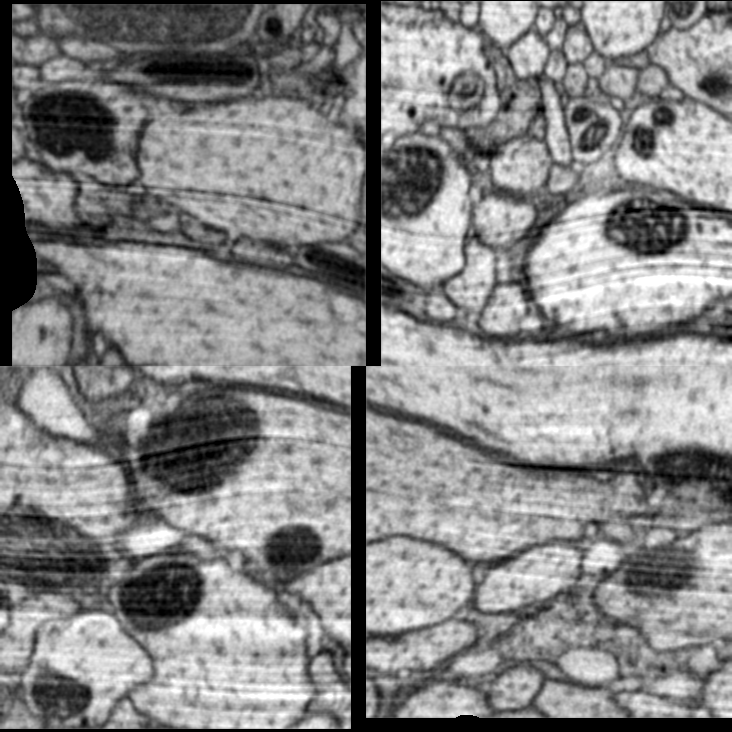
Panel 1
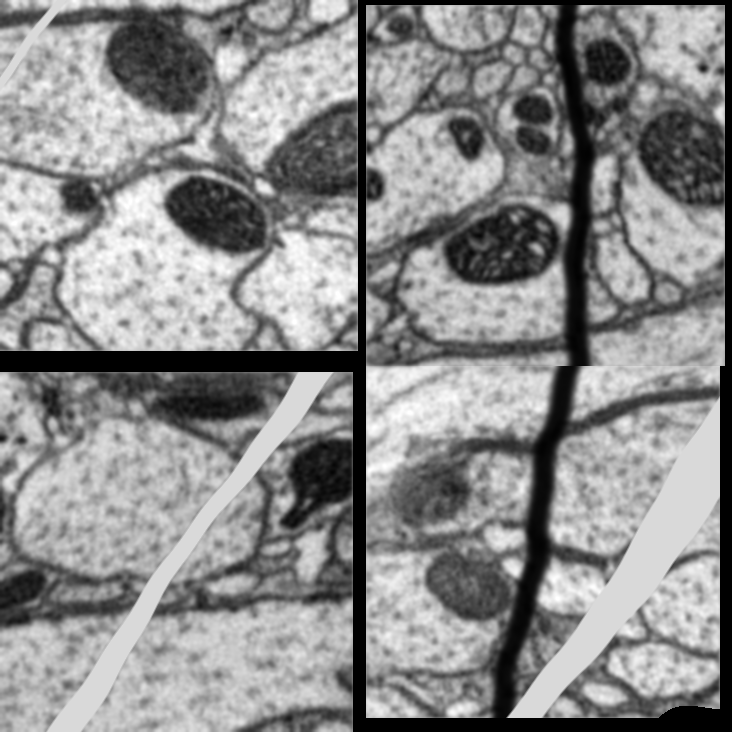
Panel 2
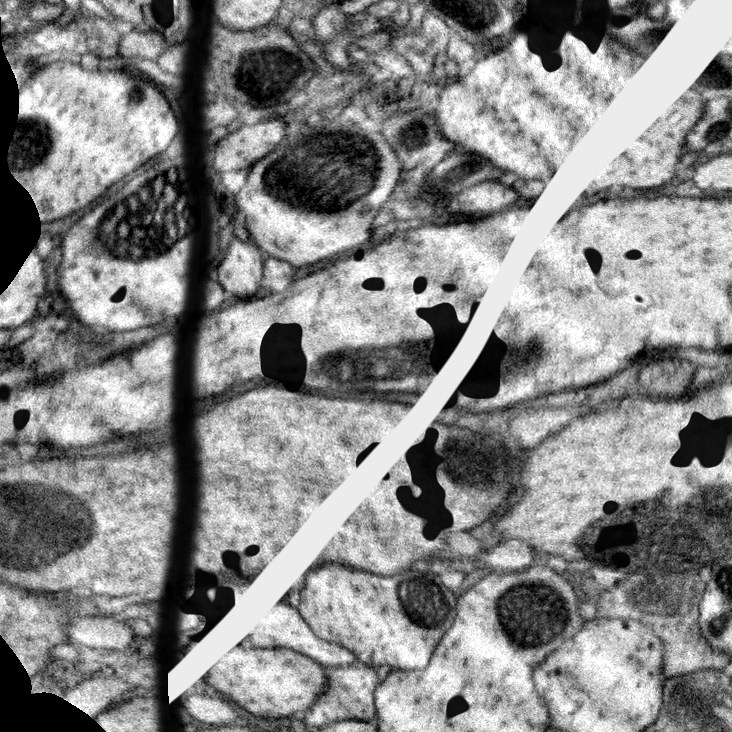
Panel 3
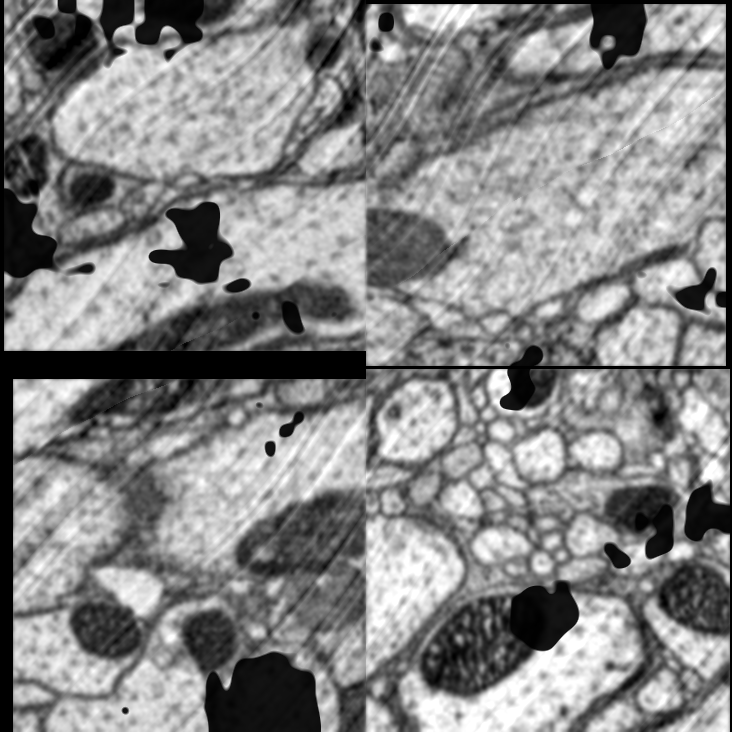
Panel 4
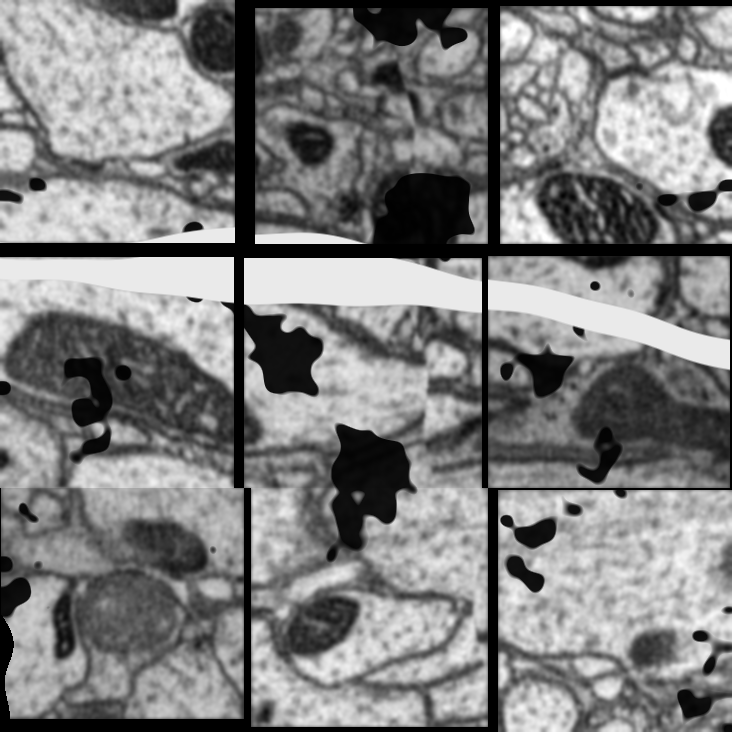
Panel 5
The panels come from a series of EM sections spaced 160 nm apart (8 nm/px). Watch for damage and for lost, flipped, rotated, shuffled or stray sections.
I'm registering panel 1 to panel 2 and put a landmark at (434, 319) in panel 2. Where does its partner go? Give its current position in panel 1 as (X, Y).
(704, 281)

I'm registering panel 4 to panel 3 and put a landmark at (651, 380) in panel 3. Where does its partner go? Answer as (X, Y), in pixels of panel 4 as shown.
(291, 388)

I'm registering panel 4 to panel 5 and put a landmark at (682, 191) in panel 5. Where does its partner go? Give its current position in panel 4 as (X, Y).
(397, 631)

